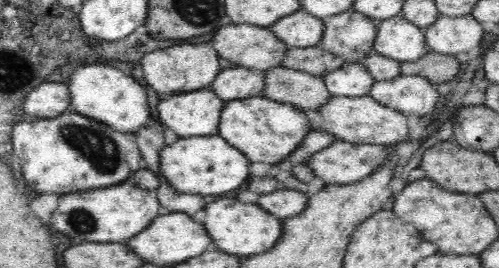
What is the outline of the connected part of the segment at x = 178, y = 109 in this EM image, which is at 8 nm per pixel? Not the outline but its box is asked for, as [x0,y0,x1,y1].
[158,88,223,138]

